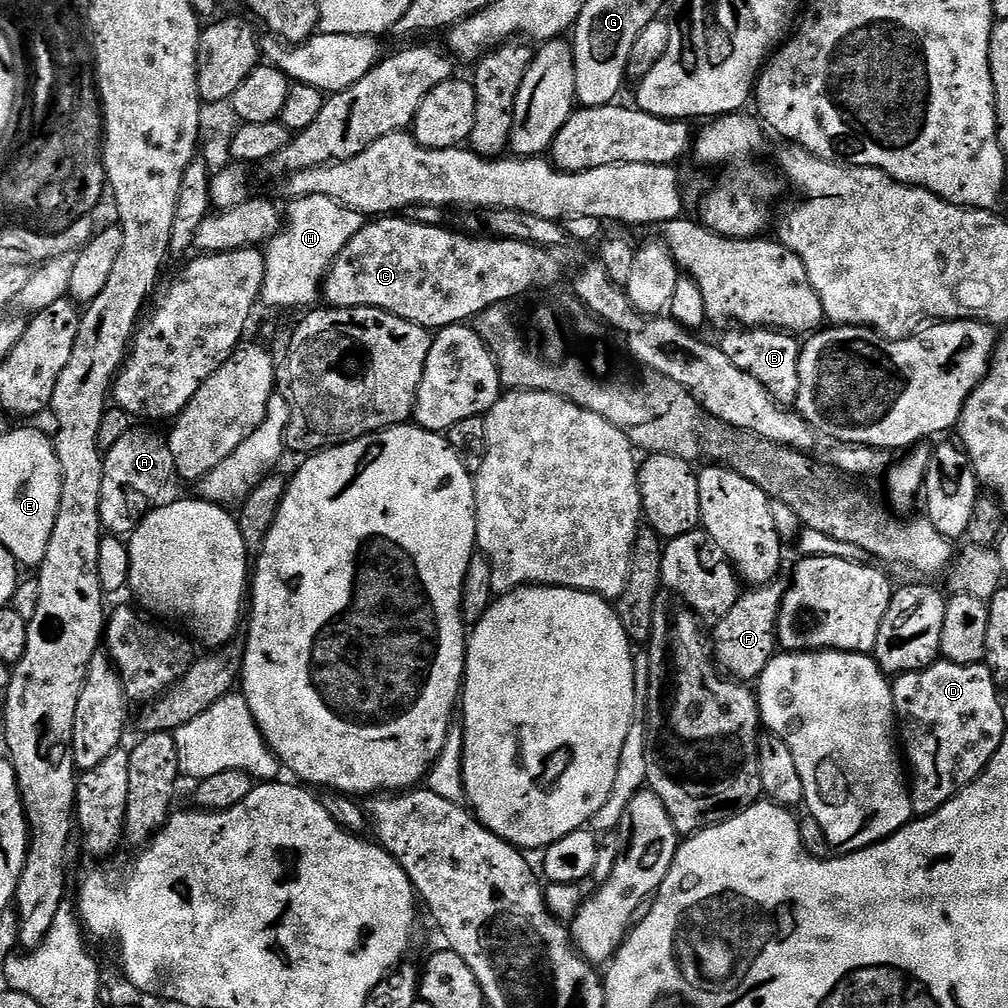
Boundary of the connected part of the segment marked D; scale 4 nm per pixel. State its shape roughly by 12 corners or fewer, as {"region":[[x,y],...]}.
{"region":[[987,663],[891,681],[912,811],[973,784],[1006,735]]}

